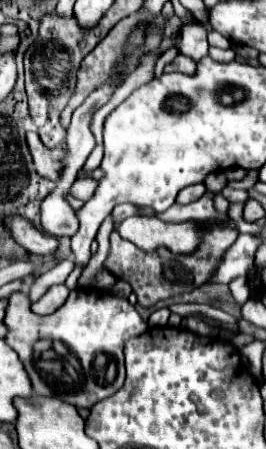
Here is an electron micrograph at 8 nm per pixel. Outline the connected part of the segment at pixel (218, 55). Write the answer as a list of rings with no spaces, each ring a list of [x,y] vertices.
[[[210,47],[208,55],[216,61],[222,61],[222,63],[228,63],[234,59],[234,51],[232,49],[218,49],[218,47]]]

